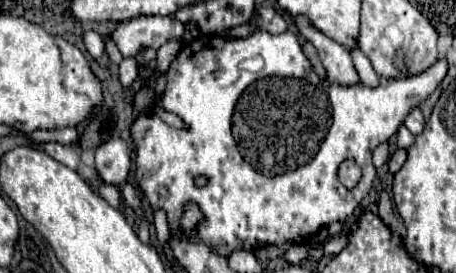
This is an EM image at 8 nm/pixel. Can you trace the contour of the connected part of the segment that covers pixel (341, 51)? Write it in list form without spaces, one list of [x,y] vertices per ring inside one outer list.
[[[295,17],[293,21],[297,29],[301,31],[301,35],[317,47],[323,67],[327,71],[327,81],[337,83],[337,85],[357,85],[359,83],[359,75],[355,73],[347,47],[339,45],[337,41],[313,29],[305,17]]]

